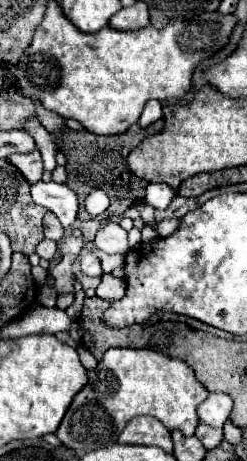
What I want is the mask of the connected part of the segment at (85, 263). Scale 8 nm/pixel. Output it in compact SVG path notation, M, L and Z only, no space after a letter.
M91 251L85 253L81 259L81 269L83 269L83 273L87 273L91 277L99 277L101 275L101 263L99 263L97 255Z

